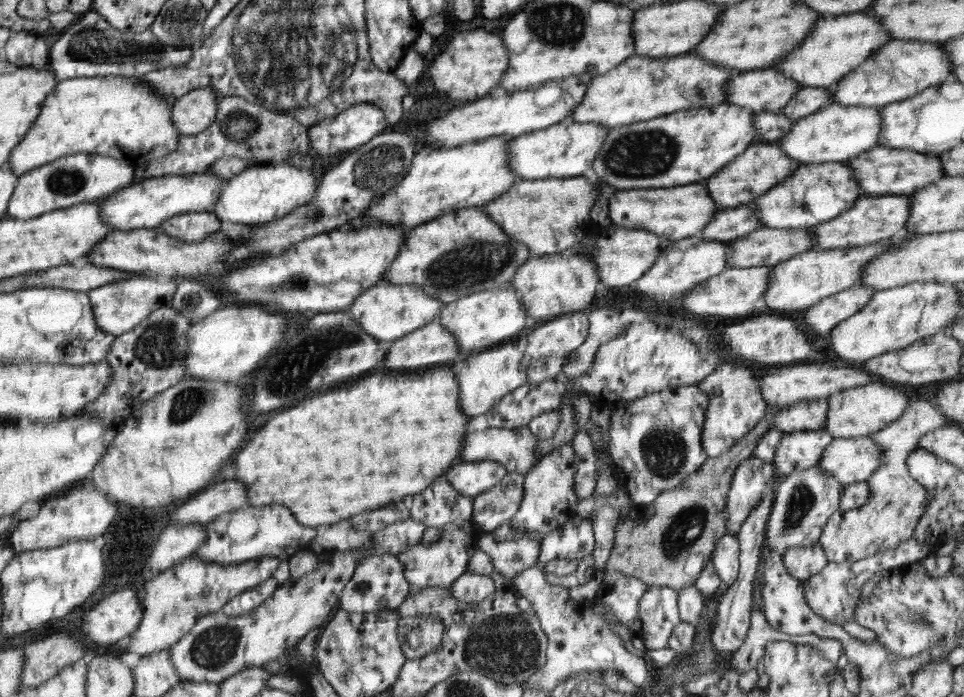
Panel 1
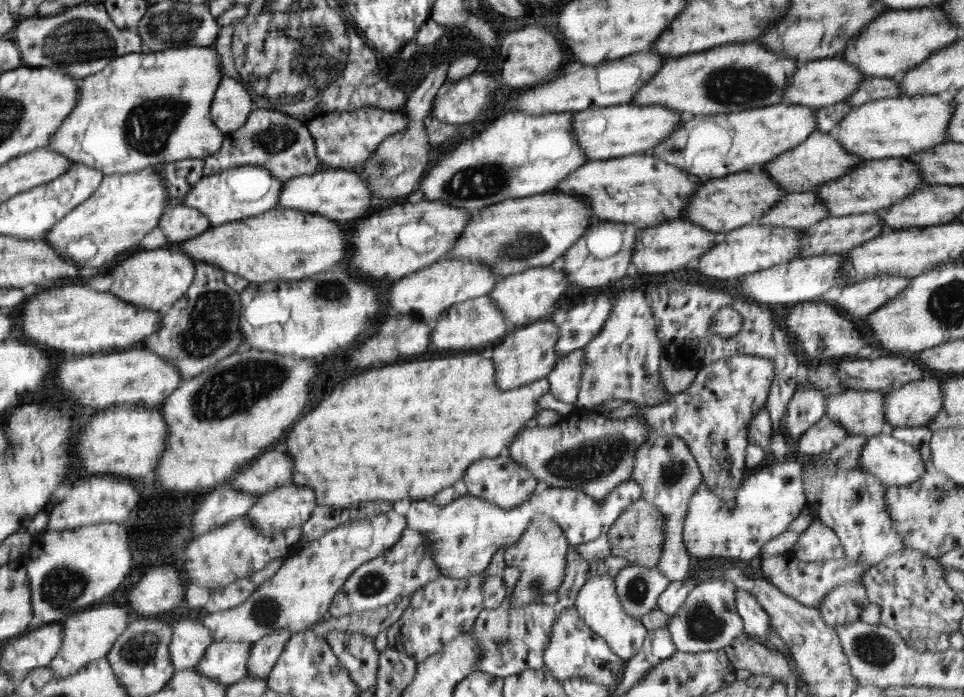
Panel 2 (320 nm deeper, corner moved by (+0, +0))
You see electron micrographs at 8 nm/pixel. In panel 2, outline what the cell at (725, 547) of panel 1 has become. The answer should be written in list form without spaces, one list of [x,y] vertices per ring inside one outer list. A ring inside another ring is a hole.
[[[743,588],[735,589],[736,612],[743,621],[743,628],[749,636],[764,641],[768,636],[768,614],[758,604],[756,597]]]

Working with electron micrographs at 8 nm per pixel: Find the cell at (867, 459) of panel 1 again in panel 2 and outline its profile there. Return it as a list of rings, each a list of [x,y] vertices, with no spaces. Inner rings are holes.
[[[887,430],[868,437],[859,465],[862,472],[868,472],[886,486],[908,486],[927,469],[917,448],[895,439]]]

